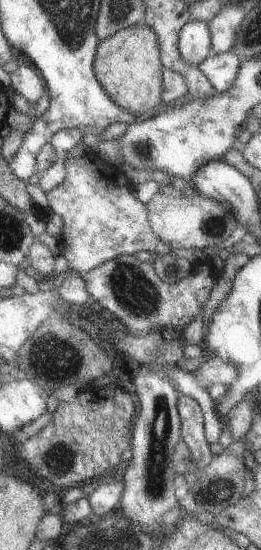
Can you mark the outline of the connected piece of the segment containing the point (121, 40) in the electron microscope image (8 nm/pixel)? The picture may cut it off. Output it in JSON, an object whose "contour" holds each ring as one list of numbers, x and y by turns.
{"contour":[[138,23,101,41,96,56,97,80,117,104,139,113,161,104,165,68,161,58,160,41,149,26]]}

